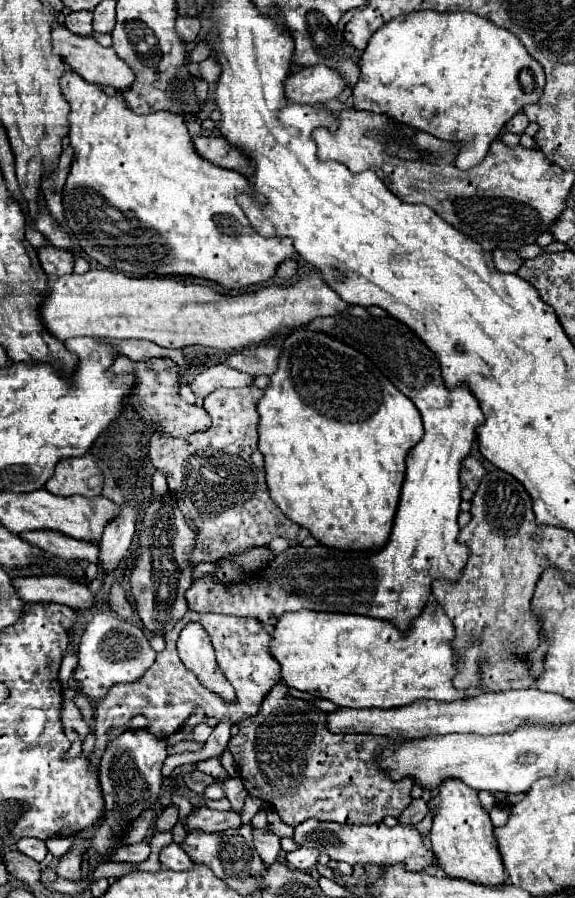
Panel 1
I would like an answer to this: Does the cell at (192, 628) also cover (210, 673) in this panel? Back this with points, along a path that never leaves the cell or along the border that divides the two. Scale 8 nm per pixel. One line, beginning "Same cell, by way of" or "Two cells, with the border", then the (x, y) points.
Same cell, by way of (198, 650)

